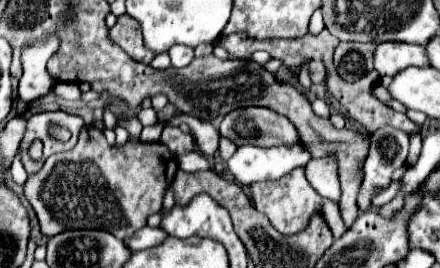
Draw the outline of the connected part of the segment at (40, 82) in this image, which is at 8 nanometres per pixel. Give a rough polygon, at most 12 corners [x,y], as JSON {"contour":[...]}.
{"contour":[[59,39],[31,43],[21,55],[19,97],[25,103],[55,83],[47,73]]}

